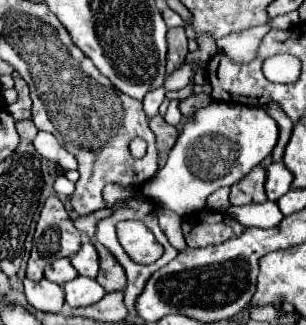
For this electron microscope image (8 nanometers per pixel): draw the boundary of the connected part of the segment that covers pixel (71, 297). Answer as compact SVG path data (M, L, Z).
M77 276L75 280L69 280L67 284L63 284L63 290L65 290L65 302L71 308L91 306L105 296L105 290L99 286L99 282L85 276Z

